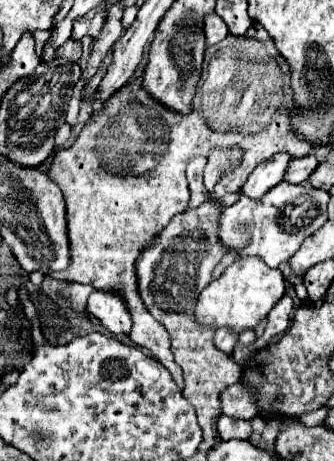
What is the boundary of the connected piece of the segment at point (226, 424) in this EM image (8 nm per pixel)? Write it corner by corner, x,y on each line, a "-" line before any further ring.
220,415
218,433
220,433
222,441
228,441
228,439
244,439
246,441
252,435
252,427
250,427
250,421
232,419
228,415

